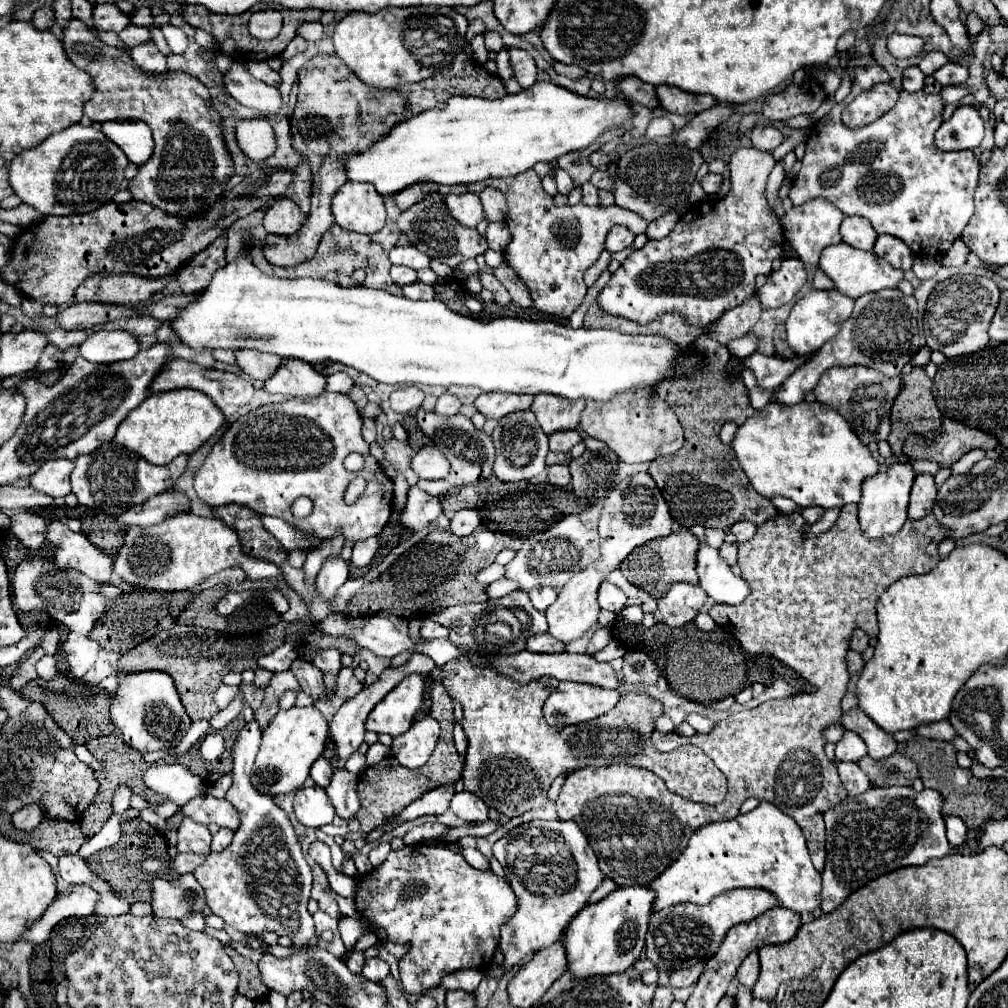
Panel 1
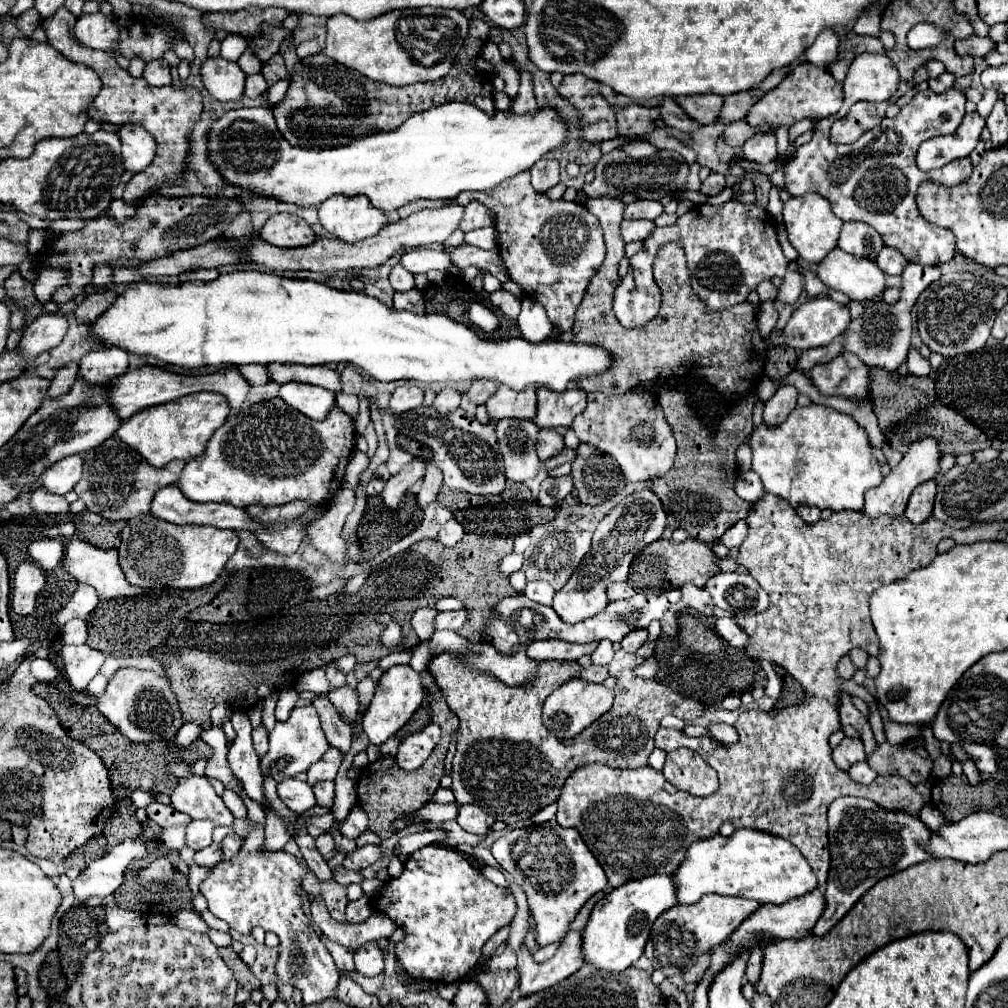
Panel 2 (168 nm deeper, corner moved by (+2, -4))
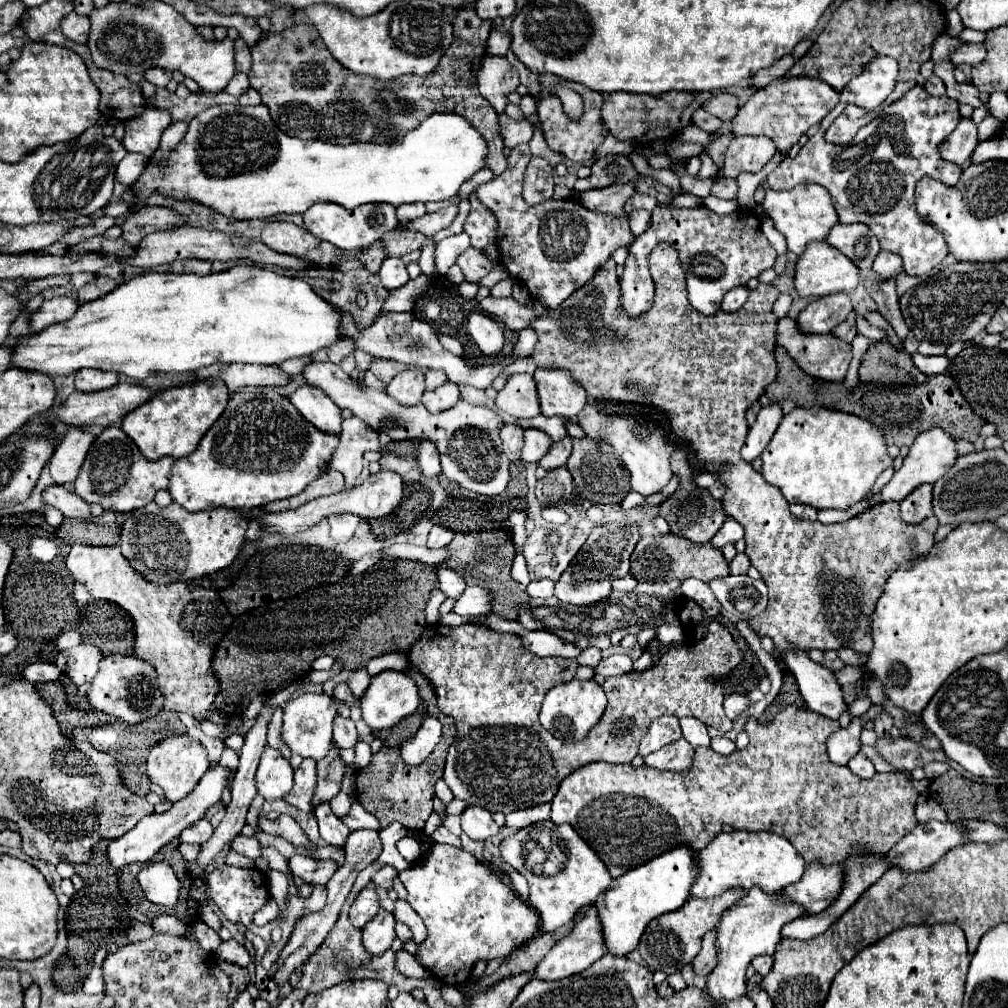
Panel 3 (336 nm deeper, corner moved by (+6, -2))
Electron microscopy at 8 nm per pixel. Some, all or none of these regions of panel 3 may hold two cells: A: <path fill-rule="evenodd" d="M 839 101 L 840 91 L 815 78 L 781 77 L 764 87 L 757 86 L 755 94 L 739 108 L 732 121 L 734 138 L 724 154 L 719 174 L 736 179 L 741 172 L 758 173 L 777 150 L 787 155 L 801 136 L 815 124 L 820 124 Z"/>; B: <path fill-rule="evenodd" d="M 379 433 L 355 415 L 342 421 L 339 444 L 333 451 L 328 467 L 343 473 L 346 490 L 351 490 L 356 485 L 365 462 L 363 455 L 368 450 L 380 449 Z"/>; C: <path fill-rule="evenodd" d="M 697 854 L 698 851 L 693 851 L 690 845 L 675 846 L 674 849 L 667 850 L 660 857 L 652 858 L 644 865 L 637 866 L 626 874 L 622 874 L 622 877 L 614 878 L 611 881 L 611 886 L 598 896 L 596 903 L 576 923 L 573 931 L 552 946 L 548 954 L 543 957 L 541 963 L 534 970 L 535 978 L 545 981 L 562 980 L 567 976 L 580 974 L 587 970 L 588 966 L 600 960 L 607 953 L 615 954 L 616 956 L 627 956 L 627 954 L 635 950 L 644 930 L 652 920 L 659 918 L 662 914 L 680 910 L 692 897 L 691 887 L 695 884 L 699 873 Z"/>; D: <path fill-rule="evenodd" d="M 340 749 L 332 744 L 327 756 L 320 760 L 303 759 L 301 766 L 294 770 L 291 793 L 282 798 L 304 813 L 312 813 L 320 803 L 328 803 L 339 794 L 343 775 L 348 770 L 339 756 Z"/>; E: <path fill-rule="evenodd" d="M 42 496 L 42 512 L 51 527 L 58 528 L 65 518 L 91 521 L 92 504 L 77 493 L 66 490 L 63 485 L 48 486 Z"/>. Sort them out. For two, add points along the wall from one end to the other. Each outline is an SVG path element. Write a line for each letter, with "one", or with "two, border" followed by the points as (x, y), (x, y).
A: two, border (734, 136), (743, 134), (763, 135), (774, 143), (776, 150)
B: one
C: two, border (593, 905), (598, 913), (602, 927), (602, 938), (608, 952)
D: two, border (316, 761), (315, 787), (310, 802), (313, 807)
E: two, border (44, 504), (53, 505), (66, 517)

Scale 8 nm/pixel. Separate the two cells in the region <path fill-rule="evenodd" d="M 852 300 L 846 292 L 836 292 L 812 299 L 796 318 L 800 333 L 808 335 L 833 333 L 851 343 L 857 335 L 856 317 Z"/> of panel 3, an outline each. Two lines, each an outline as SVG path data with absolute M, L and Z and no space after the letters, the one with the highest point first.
M836 292L812 299L796 318L800 333L808 335L832 333L851 314L852 300L846 292Z
M853 309L851 314L847 316L844 322L837 325L835 329L832 329L832 333L840 340L845 340L845 342L851 343L855 336L857 335L856 329L856 317L858 313Z

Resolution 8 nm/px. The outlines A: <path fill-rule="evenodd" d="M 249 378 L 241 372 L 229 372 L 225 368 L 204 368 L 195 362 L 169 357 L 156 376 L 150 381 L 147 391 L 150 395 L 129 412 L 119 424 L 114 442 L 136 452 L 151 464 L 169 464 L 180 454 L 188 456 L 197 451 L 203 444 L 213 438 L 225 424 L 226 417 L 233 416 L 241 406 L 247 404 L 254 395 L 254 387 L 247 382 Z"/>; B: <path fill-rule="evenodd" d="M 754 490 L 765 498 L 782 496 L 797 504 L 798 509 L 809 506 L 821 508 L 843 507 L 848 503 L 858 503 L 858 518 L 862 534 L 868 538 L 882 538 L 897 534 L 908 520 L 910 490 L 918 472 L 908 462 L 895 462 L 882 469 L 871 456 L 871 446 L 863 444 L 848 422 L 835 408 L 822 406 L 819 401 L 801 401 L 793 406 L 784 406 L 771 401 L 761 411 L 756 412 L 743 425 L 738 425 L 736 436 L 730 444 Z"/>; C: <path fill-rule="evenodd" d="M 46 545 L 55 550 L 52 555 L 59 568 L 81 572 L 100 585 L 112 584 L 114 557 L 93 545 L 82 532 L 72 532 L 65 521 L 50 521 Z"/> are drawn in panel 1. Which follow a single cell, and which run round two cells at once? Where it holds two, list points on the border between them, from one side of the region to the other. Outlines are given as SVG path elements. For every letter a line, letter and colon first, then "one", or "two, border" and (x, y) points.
A: two, border (150, 395), (157, 394), (160, 391), (179, 388), (197, 389), (206, 393), (225, 417)
B: two, border (882, 469), (871, 475), (861, 484), (859, 503)
C: one

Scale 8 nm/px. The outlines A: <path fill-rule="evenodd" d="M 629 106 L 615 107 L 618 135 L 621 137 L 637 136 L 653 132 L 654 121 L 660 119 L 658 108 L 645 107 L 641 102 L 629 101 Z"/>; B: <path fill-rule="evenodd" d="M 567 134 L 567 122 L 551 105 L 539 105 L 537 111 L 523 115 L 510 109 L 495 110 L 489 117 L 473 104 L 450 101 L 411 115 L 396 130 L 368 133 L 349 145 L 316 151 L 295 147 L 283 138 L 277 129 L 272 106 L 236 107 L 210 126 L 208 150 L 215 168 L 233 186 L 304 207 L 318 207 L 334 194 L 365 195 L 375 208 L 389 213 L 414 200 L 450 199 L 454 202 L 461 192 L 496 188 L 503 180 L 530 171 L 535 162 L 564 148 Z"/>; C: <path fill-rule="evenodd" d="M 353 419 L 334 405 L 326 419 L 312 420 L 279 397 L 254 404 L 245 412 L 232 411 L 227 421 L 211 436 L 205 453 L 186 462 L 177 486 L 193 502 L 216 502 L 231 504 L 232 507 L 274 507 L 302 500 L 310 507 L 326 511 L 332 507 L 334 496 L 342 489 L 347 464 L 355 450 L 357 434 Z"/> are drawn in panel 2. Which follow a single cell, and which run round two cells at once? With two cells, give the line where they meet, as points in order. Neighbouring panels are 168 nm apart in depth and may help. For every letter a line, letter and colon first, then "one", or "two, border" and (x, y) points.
A: one
B: one
C: one

